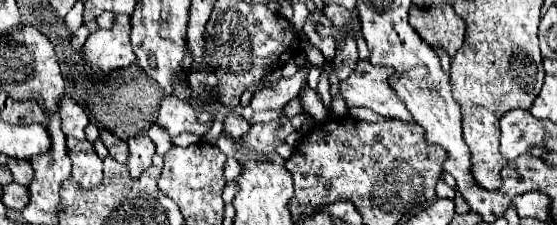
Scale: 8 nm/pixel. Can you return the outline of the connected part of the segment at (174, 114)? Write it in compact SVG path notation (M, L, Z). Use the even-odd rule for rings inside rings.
M168 95L158 111L158 125L162 125L172 137L180 133L196 133L196 135L206 135L212 123L198 123L198 117L194 115L194 109L190 103L180 101L174 95Z

